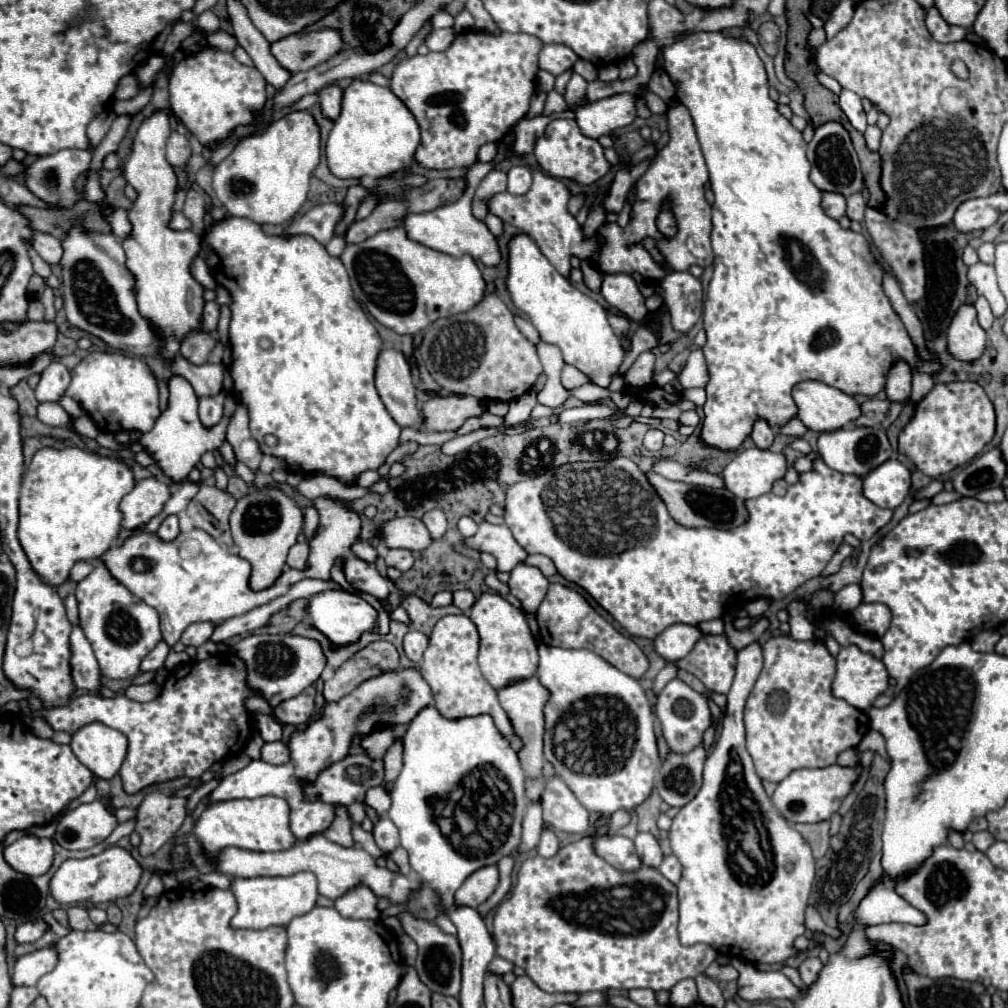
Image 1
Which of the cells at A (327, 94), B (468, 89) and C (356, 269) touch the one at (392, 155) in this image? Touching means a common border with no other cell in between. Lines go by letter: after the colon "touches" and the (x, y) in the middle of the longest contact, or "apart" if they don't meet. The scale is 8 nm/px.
A: touches (340, 105)
B: touches (412, 115)
C: apart

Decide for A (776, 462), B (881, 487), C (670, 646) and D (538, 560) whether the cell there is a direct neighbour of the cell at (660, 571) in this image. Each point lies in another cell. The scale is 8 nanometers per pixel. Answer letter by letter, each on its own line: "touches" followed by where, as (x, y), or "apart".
A: touches (758, 496)
B: touches (870, 499)
C: touches (671, 625)
D: touches (548, 557)

